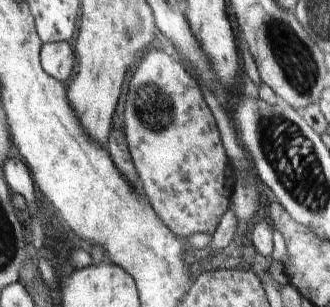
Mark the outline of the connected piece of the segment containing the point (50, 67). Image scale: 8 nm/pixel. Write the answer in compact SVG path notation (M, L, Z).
M68 42L40 46L40 68L52 80L64 84L72 74L72 64L74 64L74 52L70 50Z

